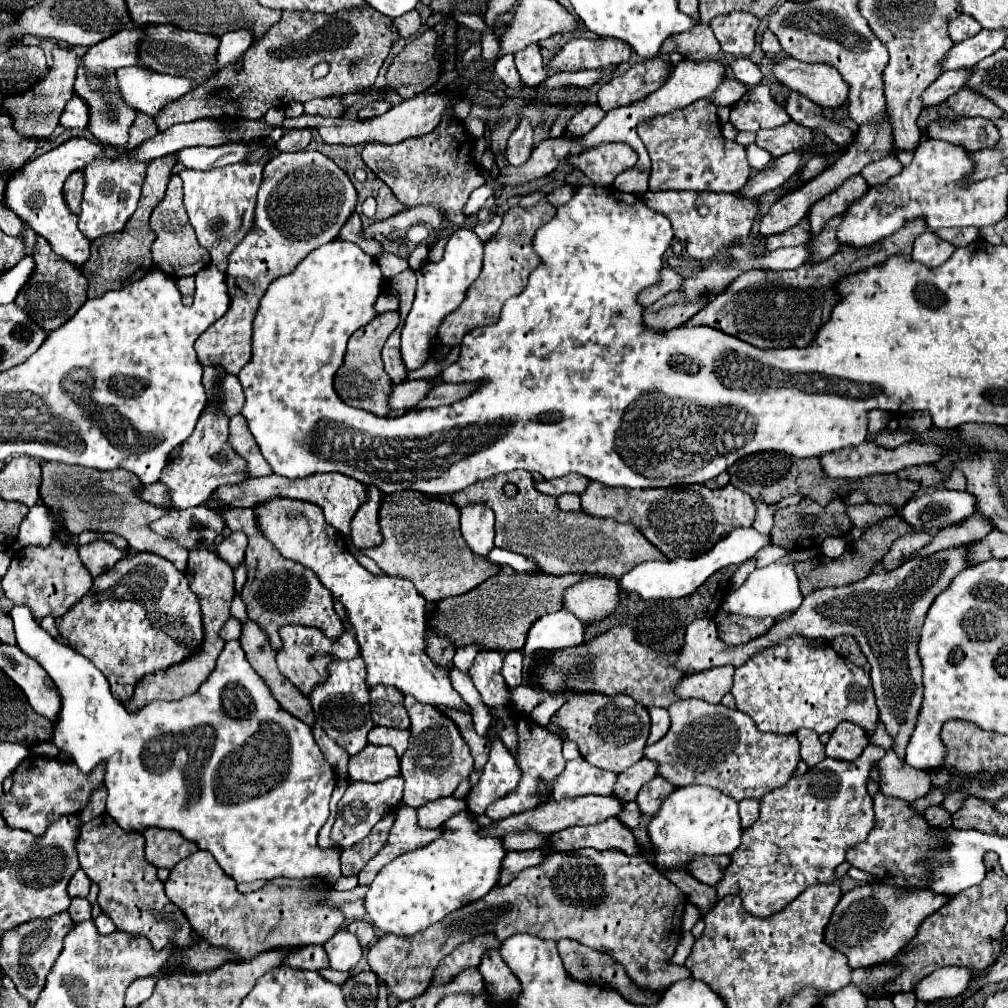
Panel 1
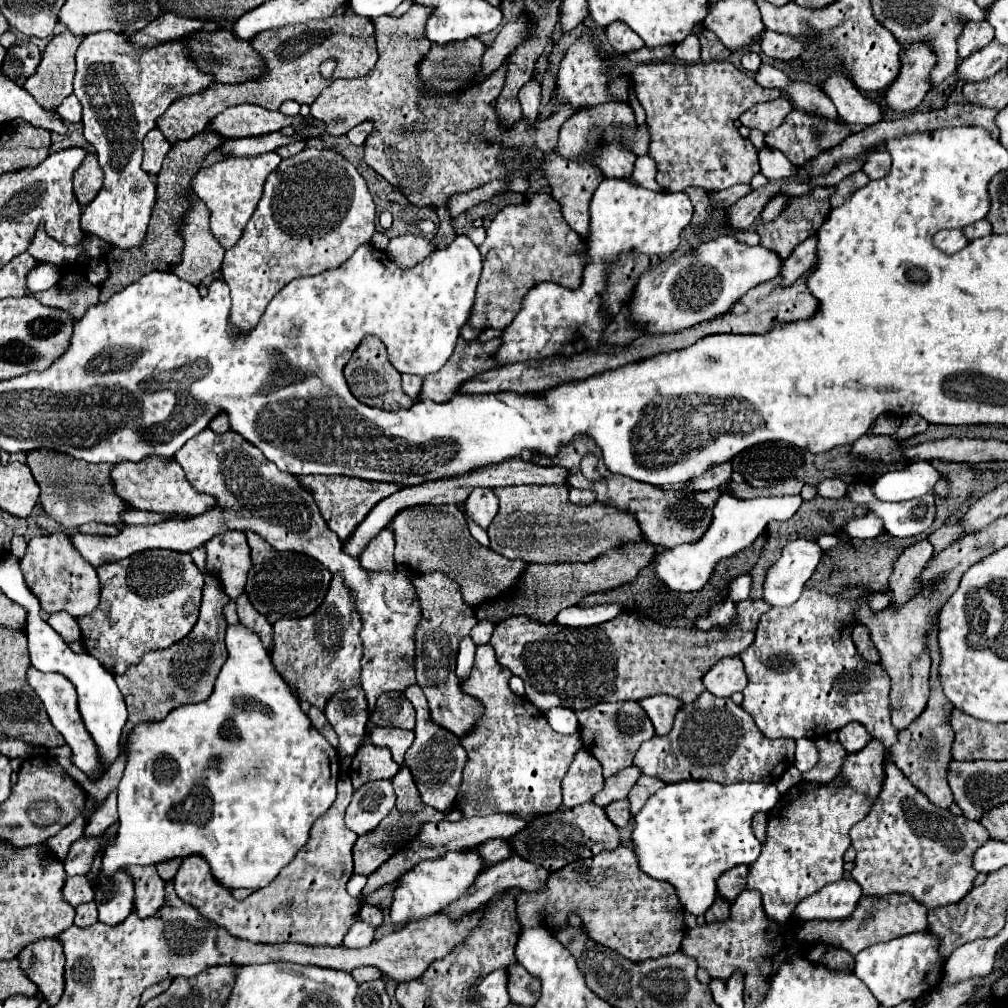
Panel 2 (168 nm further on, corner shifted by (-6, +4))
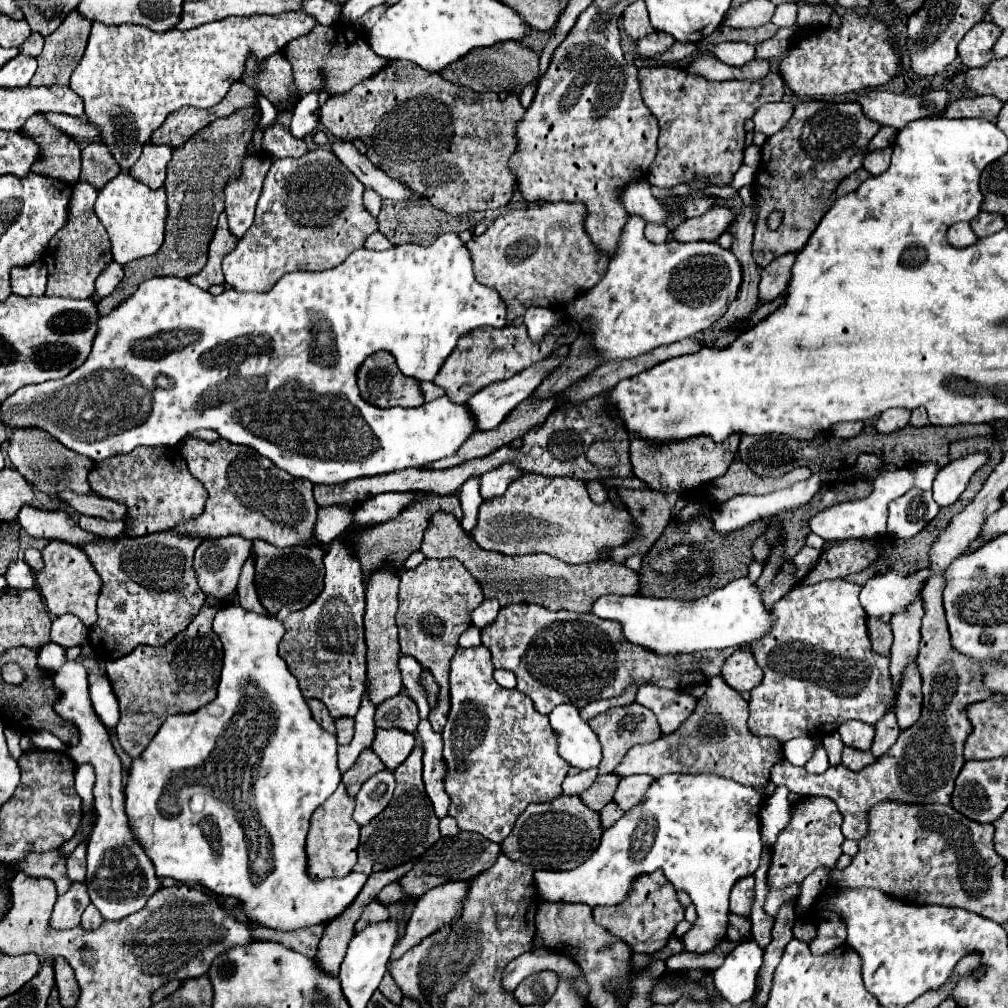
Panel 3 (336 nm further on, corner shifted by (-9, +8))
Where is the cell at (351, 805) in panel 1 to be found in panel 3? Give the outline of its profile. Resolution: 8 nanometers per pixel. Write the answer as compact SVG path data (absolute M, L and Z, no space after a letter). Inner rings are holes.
M382 770L376 776L368 778L356 796L354 822L358 826L368 824L374 816L378 816L388 806L388 802L392 800L392 792L394 792L394 774L392 772Z

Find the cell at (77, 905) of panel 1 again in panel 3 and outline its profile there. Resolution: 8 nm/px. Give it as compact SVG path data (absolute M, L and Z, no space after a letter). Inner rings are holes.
M90 904L90 906L84 910L84 914L82 914L82 926L84 926L84 930L94 930L94 928L98 928L102 922L104 922L104 918L102 918L100 912L96 910L96 906Z

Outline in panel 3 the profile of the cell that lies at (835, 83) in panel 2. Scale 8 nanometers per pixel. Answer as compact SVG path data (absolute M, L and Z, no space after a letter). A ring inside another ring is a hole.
M872 90L868 94L860 94L858 104L862 106L868 118L876 120L882 126L892 126L900 130L916 118L942 116L948 106L948 98L948 90L930 90L924 96L906 96L884 90Z

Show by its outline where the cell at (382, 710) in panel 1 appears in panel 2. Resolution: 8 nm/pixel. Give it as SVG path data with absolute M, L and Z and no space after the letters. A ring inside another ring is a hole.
M385 692L377 698L375 710L371 714L371 724L391 726L391 728L415 728L415 712L403 692Z

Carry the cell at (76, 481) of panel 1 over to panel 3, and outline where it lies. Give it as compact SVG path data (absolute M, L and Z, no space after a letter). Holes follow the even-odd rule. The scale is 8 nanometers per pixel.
M16 428L12 430L8 438L8 458L14 464L14 468L28 480L32 482L38 490L54 496L58 490L74 490L78 494L90 494L90 484L88 484L88 472L92 470L94 462L88 460L86 456L80 456L78 452L72 452L64 448L54 436L48 436L48 432L40 428Z

